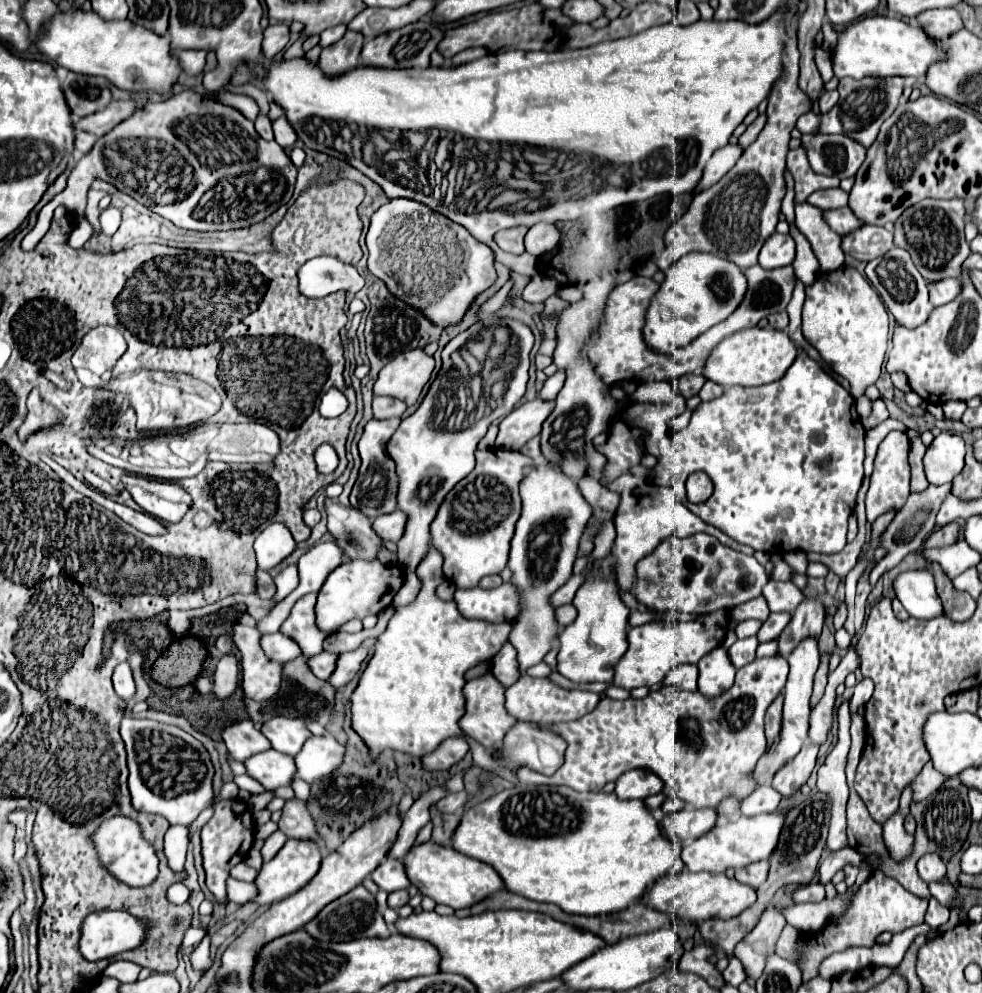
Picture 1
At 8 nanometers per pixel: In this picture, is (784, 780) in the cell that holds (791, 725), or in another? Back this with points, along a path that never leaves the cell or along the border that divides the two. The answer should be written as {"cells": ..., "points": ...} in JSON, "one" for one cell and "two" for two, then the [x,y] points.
{"cells":"two","points":[[770,784],[775,773],[786,762],[794,758],[802,749],[802,746],[809,741]]}

